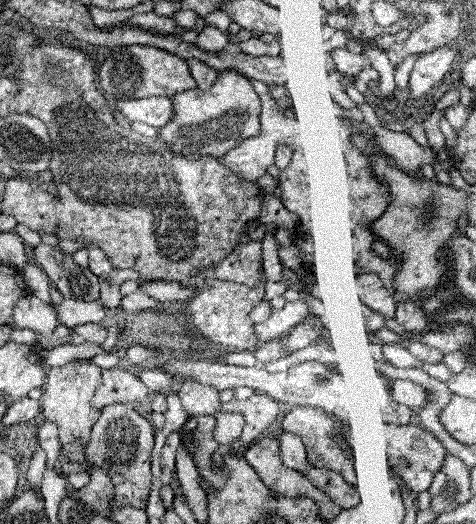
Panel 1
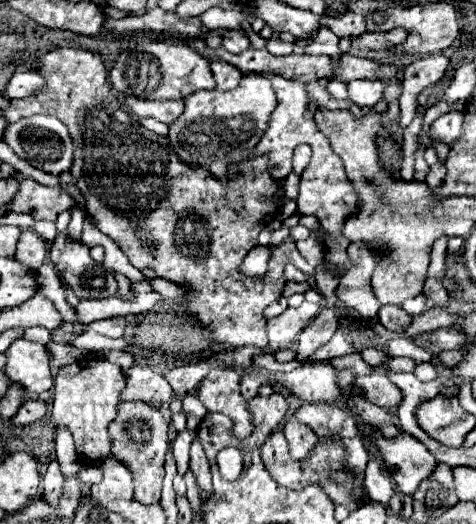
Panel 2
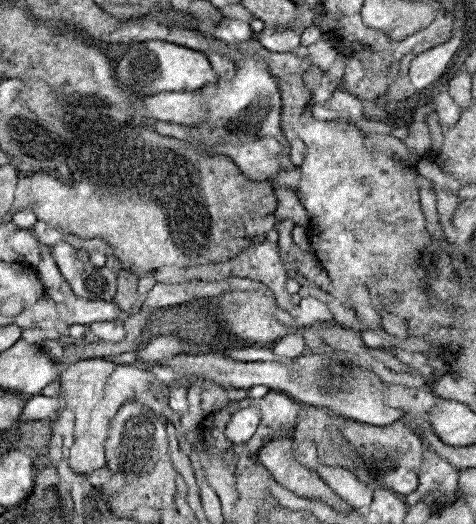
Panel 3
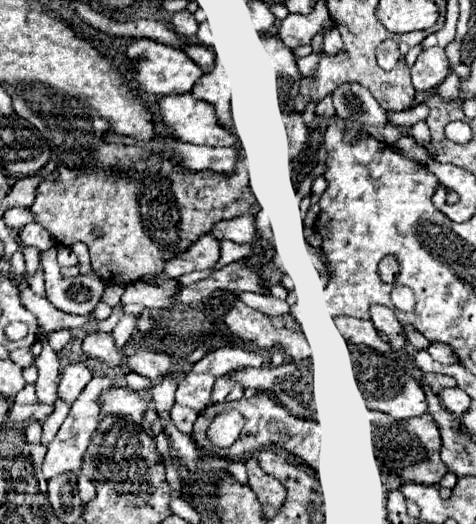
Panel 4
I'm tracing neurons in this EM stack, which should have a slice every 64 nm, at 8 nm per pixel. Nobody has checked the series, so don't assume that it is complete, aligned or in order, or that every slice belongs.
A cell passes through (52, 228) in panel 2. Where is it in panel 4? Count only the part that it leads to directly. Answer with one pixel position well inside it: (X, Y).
(32, 236)

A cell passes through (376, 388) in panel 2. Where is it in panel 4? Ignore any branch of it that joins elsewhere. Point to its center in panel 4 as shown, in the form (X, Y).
(456, 401)

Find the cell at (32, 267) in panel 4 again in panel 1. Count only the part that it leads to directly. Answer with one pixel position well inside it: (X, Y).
(37, 282)

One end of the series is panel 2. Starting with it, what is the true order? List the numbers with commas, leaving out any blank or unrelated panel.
2, 1, 3, 4

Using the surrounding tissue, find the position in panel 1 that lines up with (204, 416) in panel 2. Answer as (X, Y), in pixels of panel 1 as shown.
(187, 419)

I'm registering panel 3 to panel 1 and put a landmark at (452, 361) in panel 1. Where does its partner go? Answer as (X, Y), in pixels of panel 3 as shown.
(436, 364)

